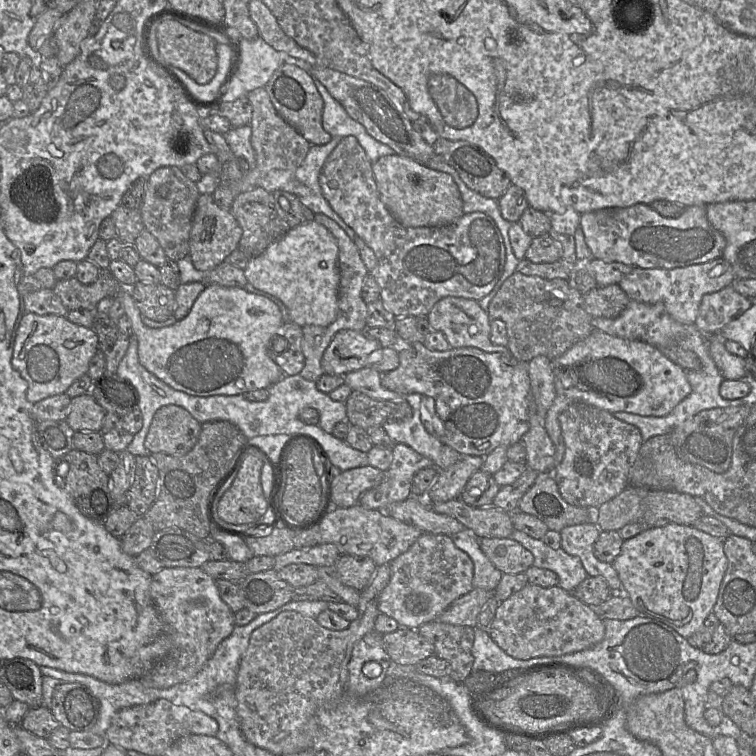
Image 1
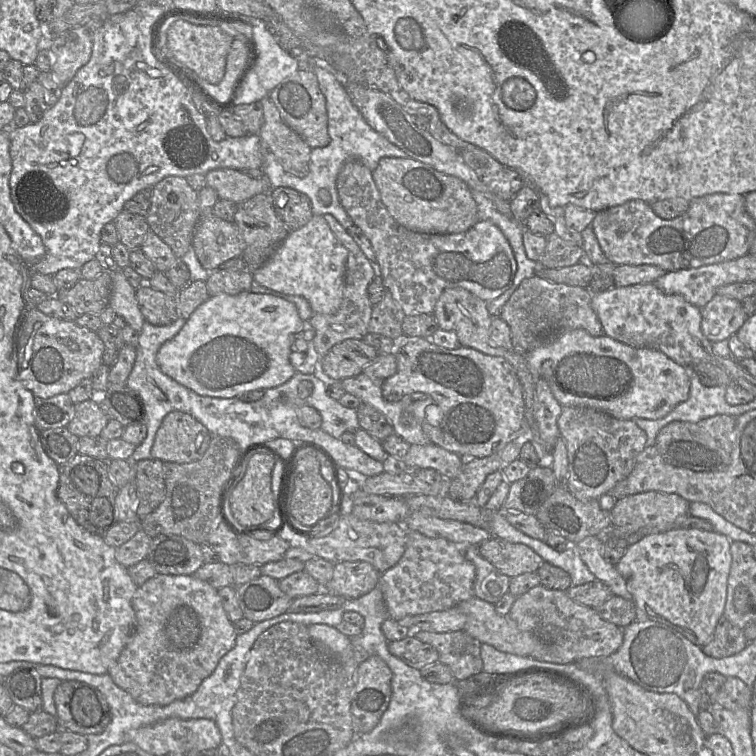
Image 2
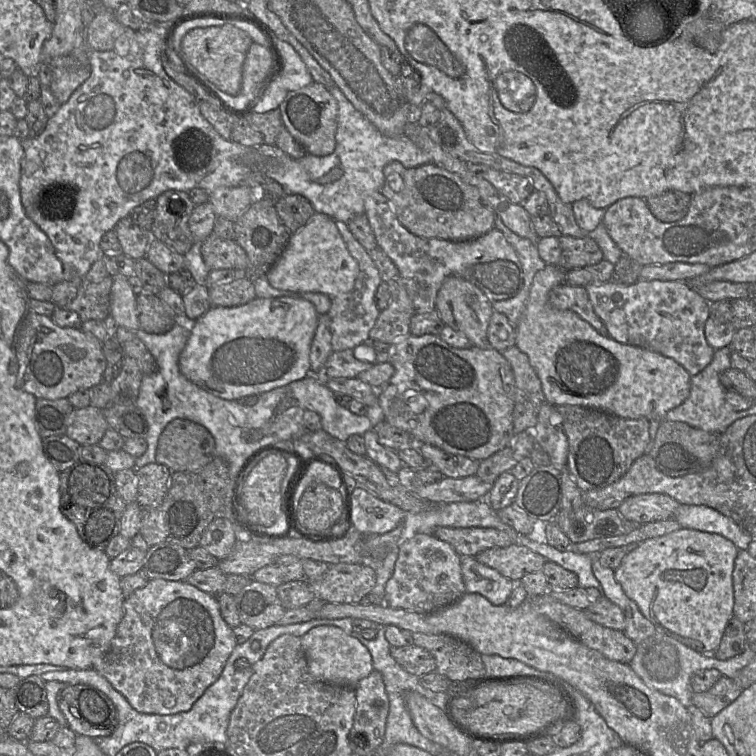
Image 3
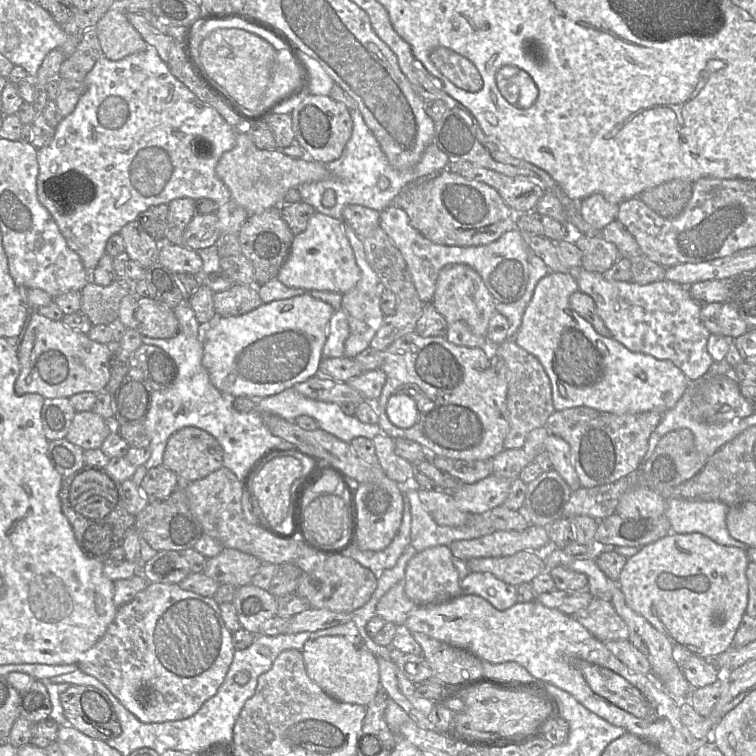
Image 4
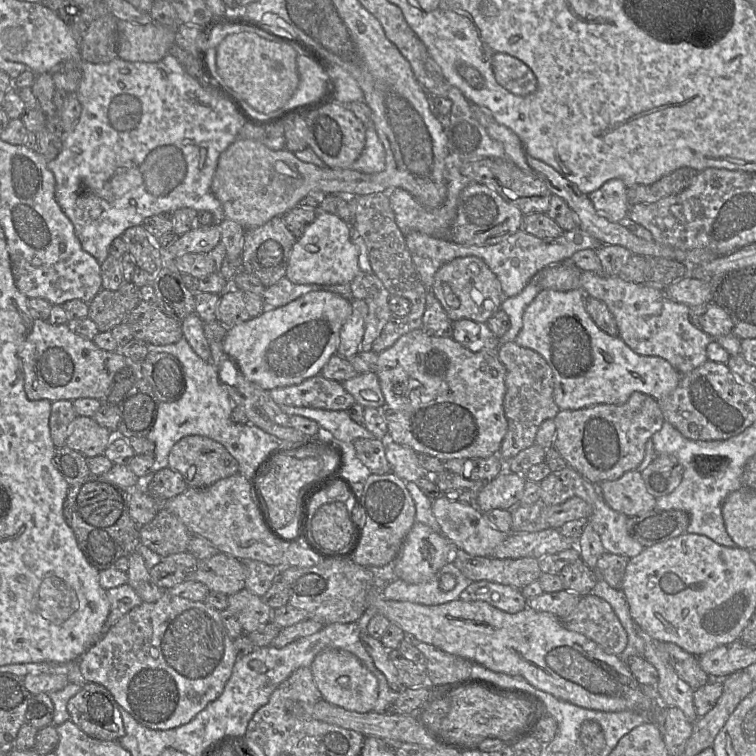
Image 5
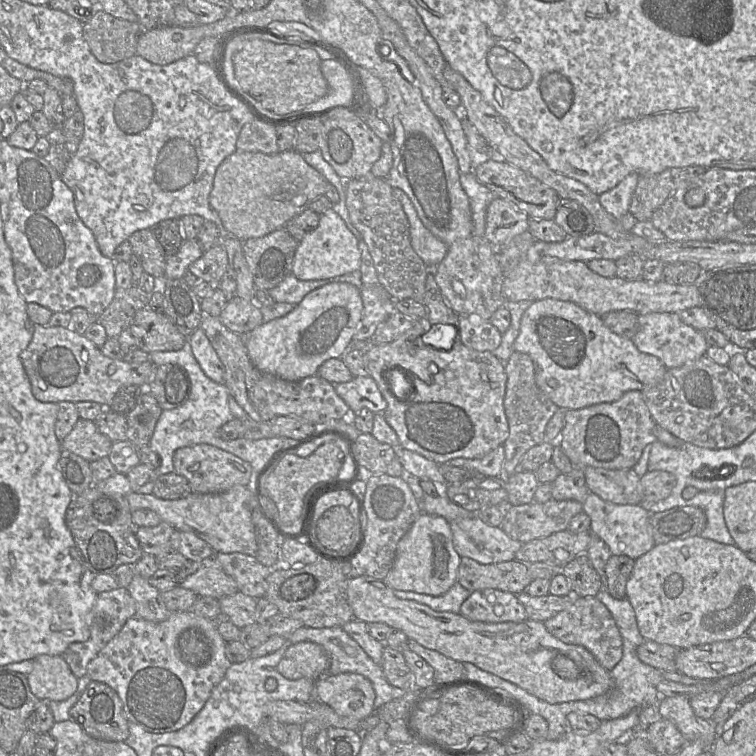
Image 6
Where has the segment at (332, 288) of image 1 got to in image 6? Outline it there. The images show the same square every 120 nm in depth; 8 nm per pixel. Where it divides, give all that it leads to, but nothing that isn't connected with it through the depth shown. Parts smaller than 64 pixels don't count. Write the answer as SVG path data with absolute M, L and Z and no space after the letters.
M331 208L320 215L318 226L298 243L292 274L299 280L322 280L360 271L360 267L358 240L344 220Z

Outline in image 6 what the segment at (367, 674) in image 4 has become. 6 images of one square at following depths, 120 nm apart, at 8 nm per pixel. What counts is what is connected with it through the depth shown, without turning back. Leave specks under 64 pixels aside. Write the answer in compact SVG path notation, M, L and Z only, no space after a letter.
M325 674L315 681L314 698L340 715L362 720L374 711L375 691L371 681L361 674Z

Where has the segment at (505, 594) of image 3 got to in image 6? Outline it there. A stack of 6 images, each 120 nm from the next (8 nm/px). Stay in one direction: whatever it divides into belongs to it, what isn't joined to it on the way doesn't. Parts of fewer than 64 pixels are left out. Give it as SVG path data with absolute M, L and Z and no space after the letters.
M491 588L471 592L462 603L460 614L471 621L486 623L527 619L525 608L515 594Z

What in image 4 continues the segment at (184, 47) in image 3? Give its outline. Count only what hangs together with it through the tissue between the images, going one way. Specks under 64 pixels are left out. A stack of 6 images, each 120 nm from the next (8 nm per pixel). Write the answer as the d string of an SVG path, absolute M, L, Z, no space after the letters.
M240 28L218 29L203 39L198 61L217 87L239 106L262 111L268 108L263 108L260 100L270 82L276 54L275 47L258 34Z

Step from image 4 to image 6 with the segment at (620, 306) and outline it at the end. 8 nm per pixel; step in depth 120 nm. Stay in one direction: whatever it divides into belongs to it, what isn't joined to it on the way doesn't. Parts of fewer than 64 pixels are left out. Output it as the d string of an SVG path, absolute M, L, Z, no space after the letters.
M648 313L638 316L639 330L632 342L645 354L657 357L667 369L678 368L706 355L708 344L700 331L683 323L678 313Z

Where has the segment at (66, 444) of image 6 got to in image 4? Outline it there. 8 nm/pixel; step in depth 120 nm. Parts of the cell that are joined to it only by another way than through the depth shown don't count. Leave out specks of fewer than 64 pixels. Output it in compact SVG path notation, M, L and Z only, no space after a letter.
M93 410L76 412L65 438L83 450L99 449L112 430L111 422Z

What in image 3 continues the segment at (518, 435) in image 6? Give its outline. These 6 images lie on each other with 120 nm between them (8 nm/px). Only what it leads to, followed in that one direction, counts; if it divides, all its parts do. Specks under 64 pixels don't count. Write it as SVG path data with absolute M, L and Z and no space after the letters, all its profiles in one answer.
M515 345L501 352L510 363L515 379L514 434L535 427L541 405L547 402L541 381L528 356Z

